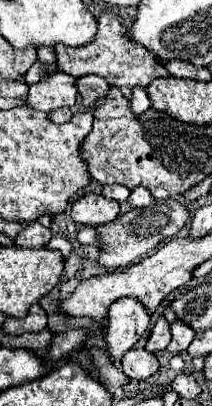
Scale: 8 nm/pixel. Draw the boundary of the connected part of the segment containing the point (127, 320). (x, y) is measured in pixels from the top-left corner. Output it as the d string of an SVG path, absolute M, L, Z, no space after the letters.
M122 298L110 306L108 330L104 340L114 364L120 364L122 356L142 338L148 324L150 316L134 298Z

